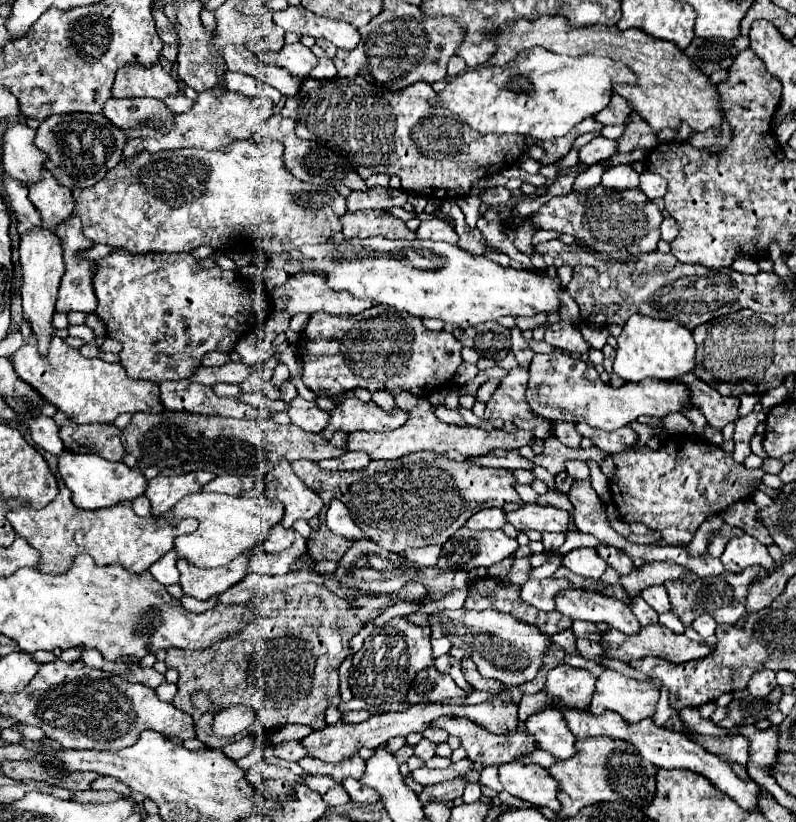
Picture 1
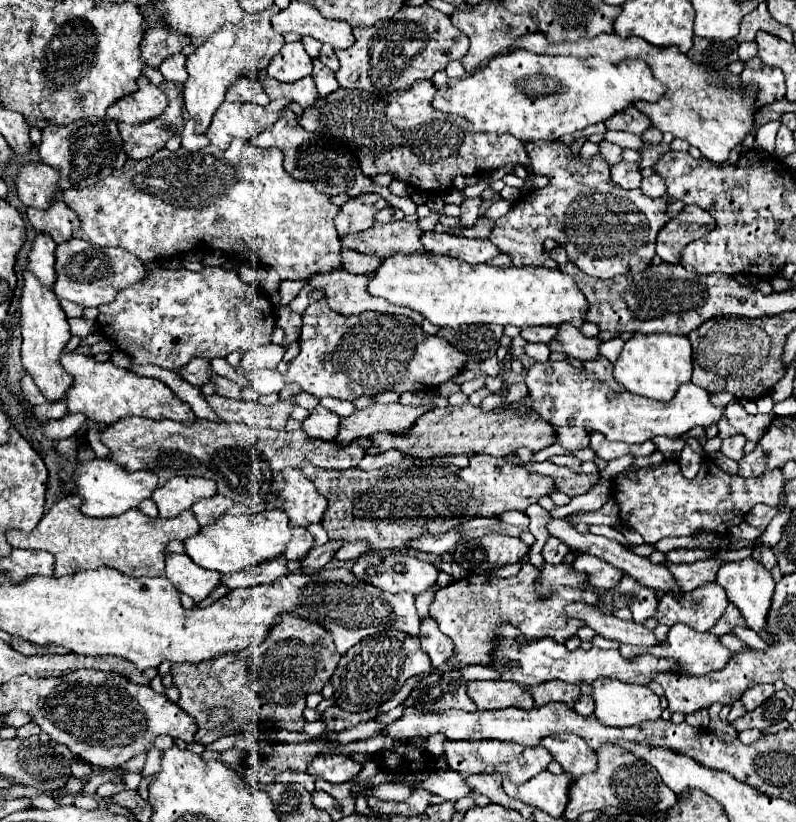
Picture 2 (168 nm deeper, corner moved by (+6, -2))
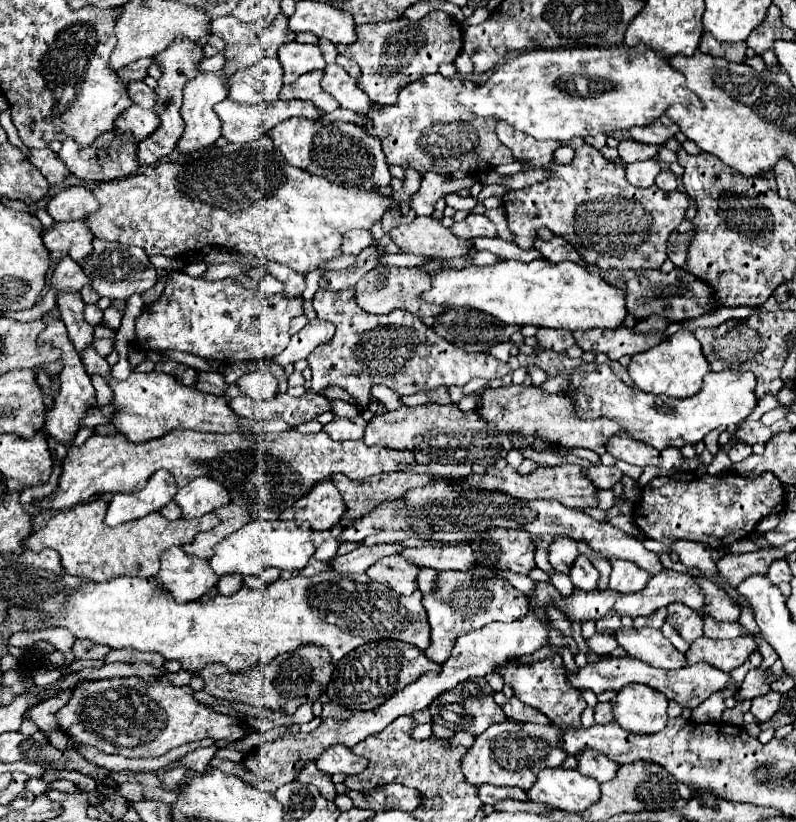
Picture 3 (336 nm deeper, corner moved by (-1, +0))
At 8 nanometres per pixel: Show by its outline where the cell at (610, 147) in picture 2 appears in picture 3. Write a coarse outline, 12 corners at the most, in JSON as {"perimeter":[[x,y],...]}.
{"perimeter":[[634,140],[618,146],[622,162],[656,158],[658,146],[642,146]]}

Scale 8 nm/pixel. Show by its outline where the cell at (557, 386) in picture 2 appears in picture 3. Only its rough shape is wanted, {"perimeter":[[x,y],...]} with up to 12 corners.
{"perimeter":[[606,364],[570,372],[582,420],[652,448],[698,444],[756,406],[752,372],[708,372],[690,398],[646,394]]}

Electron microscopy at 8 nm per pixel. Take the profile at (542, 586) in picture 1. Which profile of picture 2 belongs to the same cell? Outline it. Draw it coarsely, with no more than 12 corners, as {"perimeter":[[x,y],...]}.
{"perimeter":[[545,564],[539,594],[557,586],[581,586],[589,578],[571,564]]}

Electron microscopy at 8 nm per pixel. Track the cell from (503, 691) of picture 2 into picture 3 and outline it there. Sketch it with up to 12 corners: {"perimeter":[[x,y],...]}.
{"perimeter":[[494,694],[494,702],[516,722],[550,724],[550,720],[520,702]]}

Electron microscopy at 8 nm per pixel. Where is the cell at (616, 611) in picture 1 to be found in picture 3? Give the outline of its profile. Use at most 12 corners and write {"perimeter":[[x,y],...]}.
{"perimeter":[[650,626],[618,628],[618,644],[656,668],[686,666],[668,638]]}

